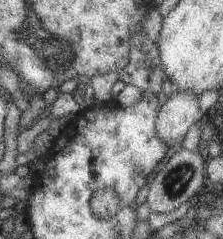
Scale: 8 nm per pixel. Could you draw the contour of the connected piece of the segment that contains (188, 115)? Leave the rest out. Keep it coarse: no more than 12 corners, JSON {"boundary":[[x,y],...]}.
{"boundary":[[178,90],[162,98],[157,135],[168,148],[181,144],[199,120],[199,96]]}

